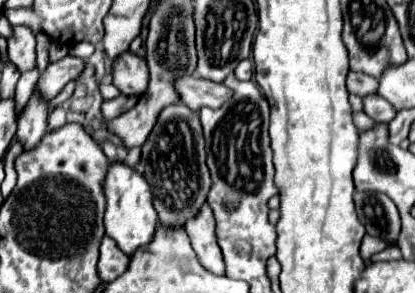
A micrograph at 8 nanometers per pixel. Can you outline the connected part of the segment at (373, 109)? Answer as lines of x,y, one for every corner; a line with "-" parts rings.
375,94
375,96
363,96
363,110
375,122
389,122
397,114
393,110
393,106
385,98
381,98
379,94

